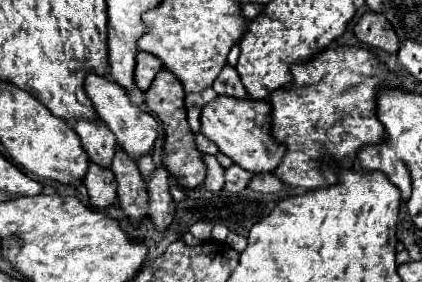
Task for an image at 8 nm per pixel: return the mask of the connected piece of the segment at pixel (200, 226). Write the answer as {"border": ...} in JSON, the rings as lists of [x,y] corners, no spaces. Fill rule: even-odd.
{"border":[[[198,222],[194,226],[190,226],[190,234],[198,240],[210,240],[210,230],[212,230],[212,224],[206,224],[206,222]]]}

